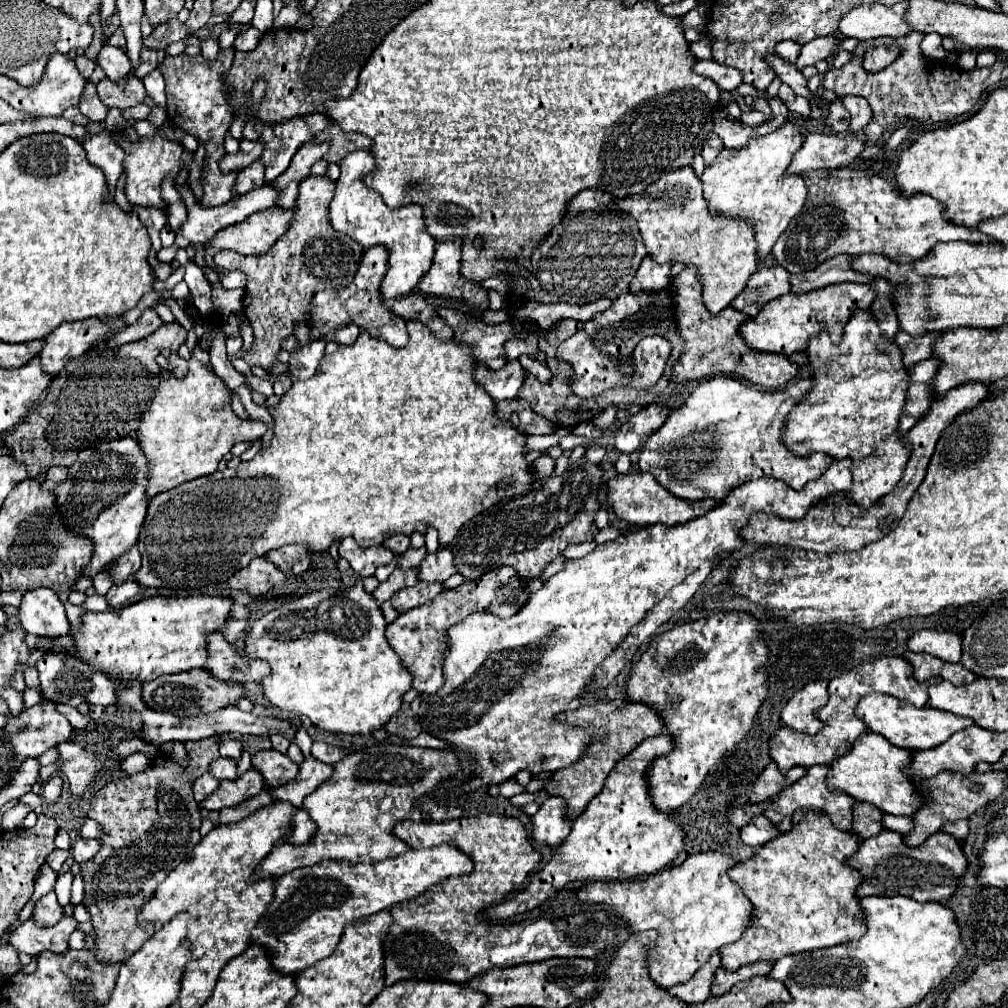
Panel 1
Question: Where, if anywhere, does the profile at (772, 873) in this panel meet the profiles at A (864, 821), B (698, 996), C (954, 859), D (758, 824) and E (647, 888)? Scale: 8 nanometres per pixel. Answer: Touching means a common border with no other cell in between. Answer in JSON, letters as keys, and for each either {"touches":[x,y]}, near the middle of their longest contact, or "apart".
{"A":{"touches":[855,834]},"B":{"touches":[719,957]},"C":{"touches":[855,870]},"D":{"touches":[767,841]},"E":{"touches":[749,902]}}

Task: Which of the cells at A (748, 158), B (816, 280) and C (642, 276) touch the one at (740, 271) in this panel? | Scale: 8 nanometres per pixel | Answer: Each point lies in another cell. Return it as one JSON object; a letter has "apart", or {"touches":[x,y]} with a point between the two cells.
{"A":{"touches":[730,219]},"B":"apart","C":{"touches":[656,262]}}

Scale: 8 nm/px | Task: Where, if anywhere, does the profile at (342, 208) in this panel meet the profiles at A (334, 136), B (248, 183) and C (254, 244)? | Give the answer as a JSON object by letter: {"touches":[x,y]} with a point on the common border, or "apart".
{"A":{"touches":[352,152]},"B":"apart","C":"apart"}

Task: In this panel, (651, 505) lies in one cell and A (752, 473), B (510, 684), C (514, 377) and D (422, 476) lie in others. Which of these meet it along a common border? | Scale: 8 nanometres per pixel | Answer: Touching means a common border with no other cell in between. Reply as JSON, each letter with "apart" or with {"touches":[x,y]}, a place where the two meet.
{"A":{"touches":[667,489]},"B":{"touches":[674,524]},"C":"apart","D":"apart"}

